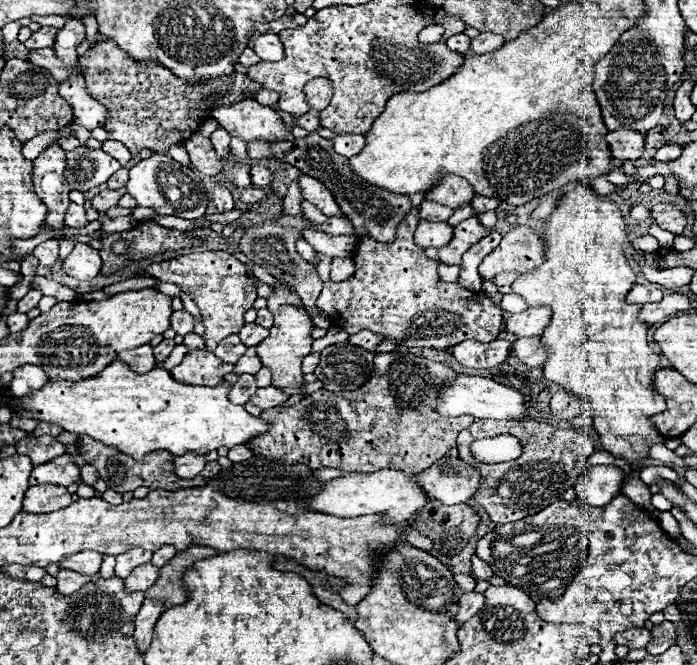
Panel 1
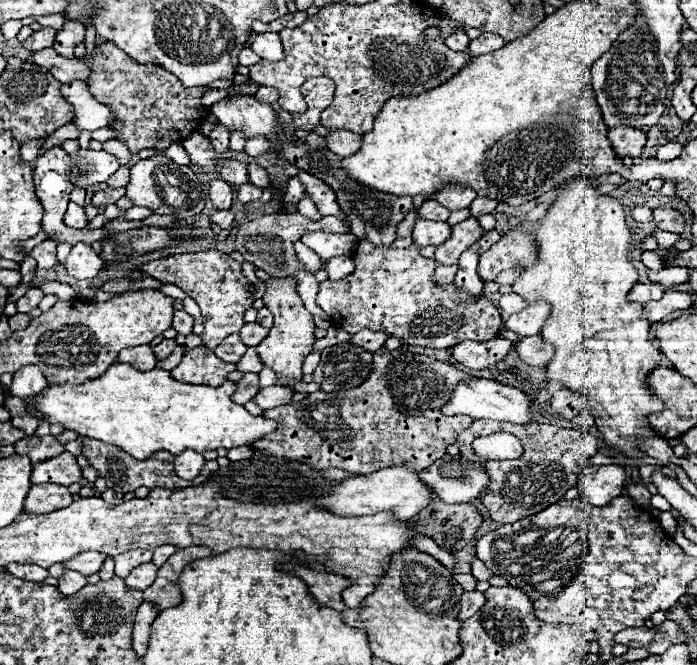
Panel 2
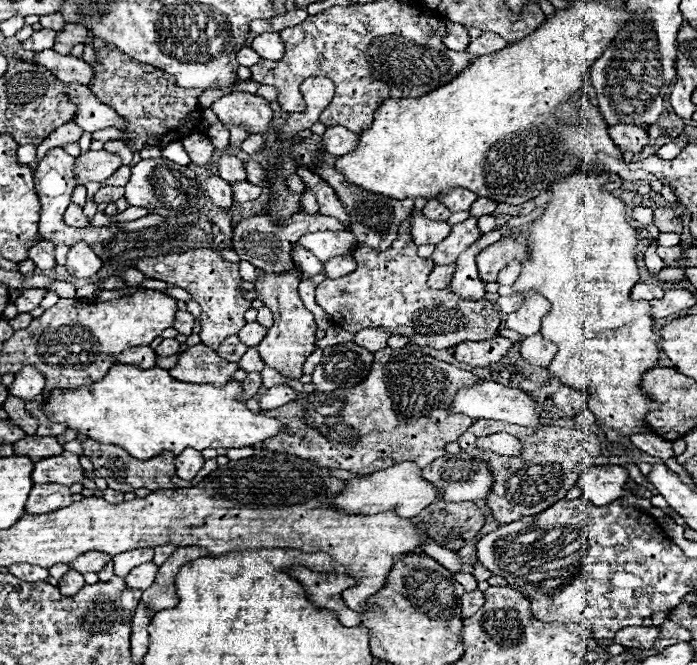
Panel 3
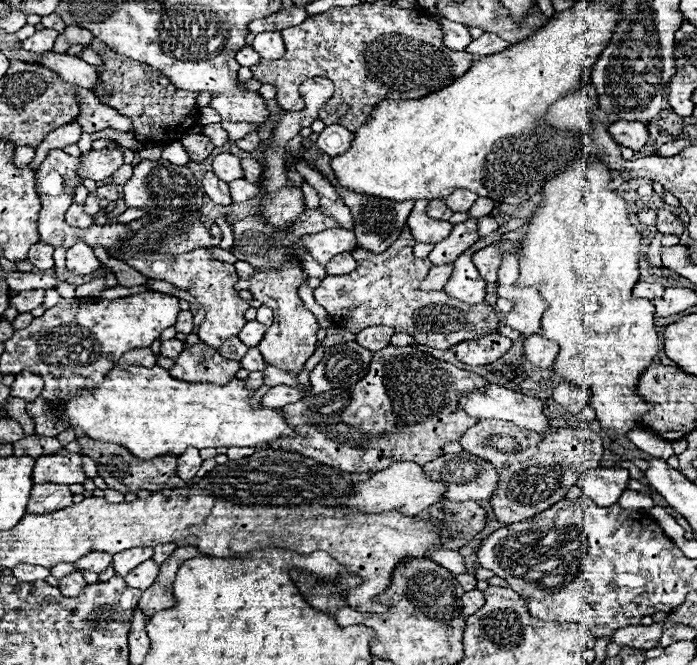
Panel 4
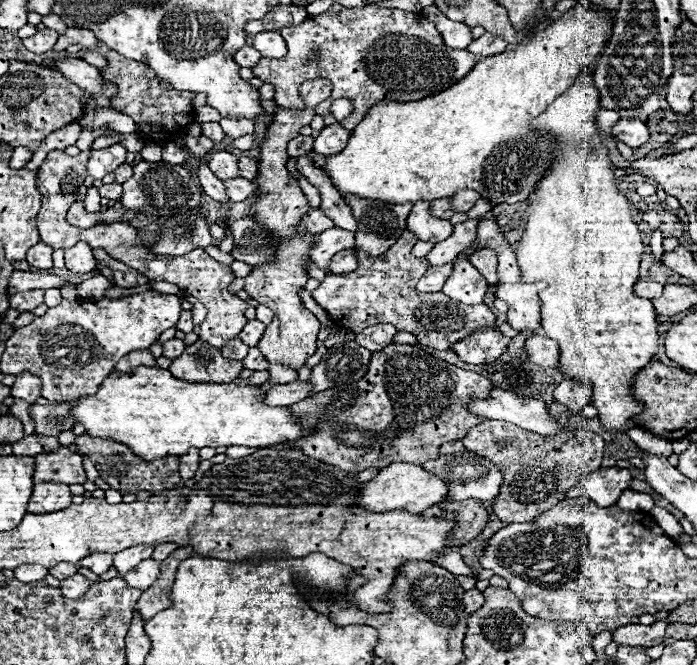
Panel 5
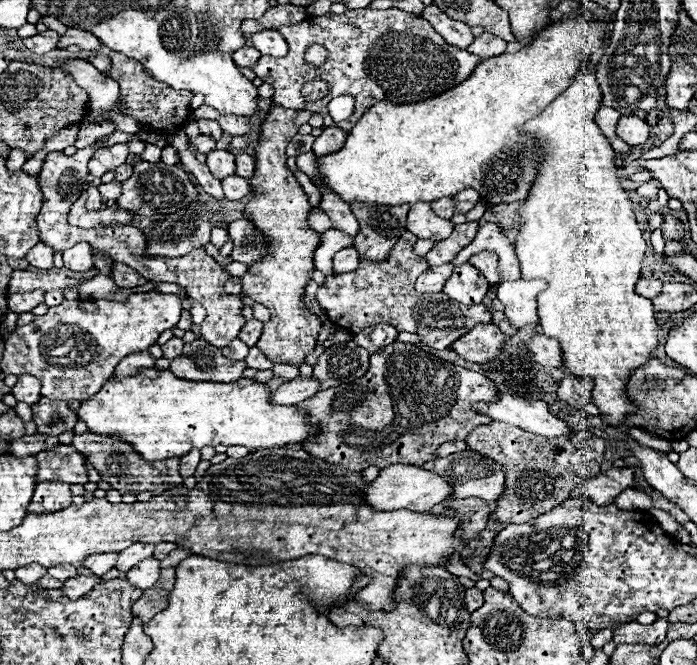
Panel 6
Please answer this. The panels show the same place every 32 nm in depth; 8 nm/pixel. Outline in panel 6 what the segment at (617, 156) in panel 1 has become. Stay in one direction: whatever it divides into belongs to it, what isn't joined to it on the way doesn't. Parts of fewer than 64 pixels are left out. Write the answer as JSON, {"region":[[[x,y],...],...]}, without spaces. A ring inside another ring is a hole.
{"region":[[[620,116],[616,134],[618,134],[618,138],[622,138],[624,142],[628,142],[634,148],[648,140],[648,126],[638,116]]]}

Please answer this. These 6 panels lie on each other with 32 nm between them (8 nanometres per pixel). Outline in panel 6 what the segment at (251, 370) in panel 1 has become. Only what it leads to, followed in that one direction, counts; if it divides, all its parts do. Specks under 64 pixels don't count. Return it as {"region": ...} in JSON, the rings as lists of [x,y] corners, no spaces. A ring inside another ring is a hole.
{"region":[[[256,346],[250,348],[248,356],[246,356],[246,362],[248,362],[246,366],[254,368],[254,370],[268,370],[268,368],[272,368],[272,364],[264,358],[264,354]]]}

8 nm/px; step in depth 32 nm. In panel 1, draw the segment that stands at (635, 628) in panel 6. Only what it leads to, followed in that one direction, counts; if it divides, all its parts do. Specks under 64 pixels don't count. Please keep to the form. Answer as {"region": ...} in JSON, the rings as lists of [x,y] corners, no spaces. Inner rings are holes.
{"region":[[[626,630],[622,634],[614,634],[614,644],[628,648],[646,648],[650,642],[650,630]]]}

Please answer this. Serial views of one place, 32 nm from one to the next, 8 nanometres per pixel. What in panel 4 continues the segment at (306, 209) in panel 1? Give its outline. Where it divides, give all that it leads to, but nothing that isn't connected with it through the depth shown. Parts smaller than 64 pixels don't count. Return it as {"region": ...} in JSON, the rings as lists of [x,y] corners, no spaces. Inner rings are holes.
{"region":[[[304,180],[301,185],[301,190],[305,197],[305,205],[308,210],[316,210],[319,208],[319,196],[317,192]]]}

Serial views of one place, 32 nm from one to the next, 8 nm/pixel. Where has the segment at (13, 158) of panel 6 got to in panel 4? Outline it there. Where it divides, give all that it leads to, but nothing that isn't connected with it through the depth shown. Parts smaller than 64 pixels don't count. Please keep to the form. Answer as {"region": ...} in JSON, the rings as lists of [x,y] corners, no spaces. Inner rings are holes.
{"region":[[[22,146],[22,148],[16,148],[16,166],[28,166],[32,160],[34,160],[34,148],[30,146]]]}

